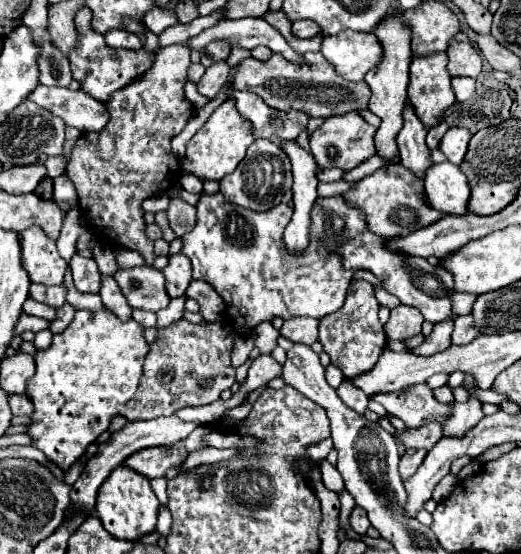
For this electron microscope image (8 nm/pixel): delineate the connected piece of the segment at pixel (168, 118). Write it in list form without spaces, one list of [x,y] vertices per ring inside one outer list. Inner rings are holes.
[[[187,43],[163,47],[157,51],[153,67],[135,83],[117,91],[107,103],[111,115],[107,127],[99,133],[83,133],[73,149],[67,177],[73,181],[79,209],[95,229],[107,229],[97,237],[101,243],[141,253],[145,265],[153,265],[153,241],[145,235],[145,211],[141,203],[157,193],[169,191],[179,177],[179,159],[171,153],[171,139],[181,133],[193,113],[185,99],[183,85],[191,63]]]

